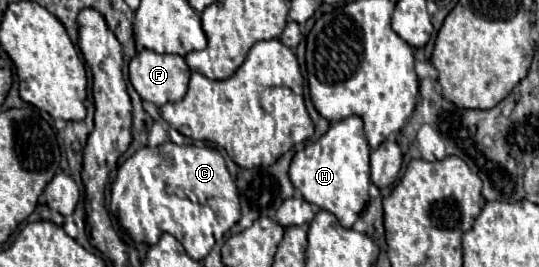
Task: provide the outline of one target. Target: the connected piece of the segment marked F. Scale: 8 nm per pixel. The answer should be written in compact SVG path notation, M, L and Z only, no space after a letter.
M140 50L132 60L130 60L130 82L134 90L140 94L142 100L152 102L154 106L164 106L166 102L178 102L184 98L188 80L190 80L190 68L184 62L182 56L178 54L158 54L154 50Z

